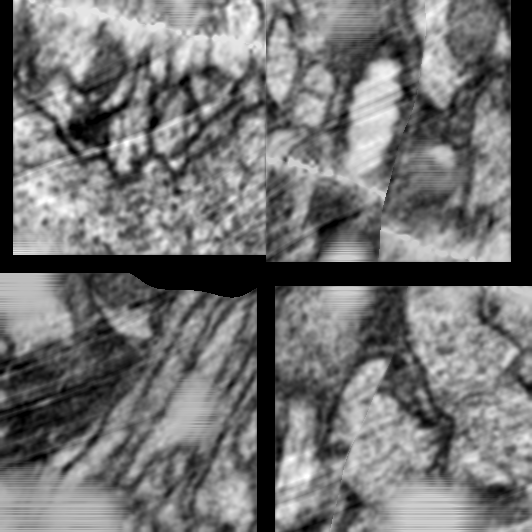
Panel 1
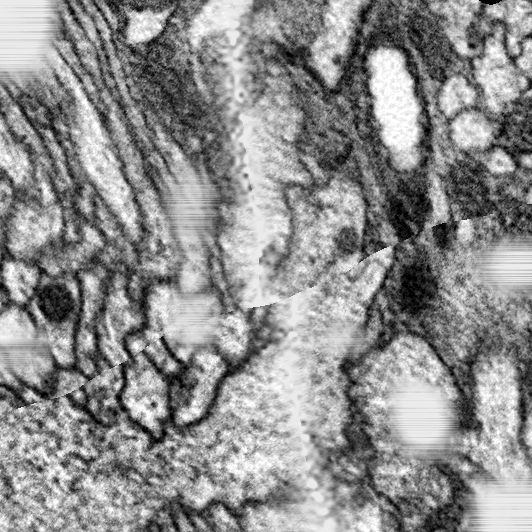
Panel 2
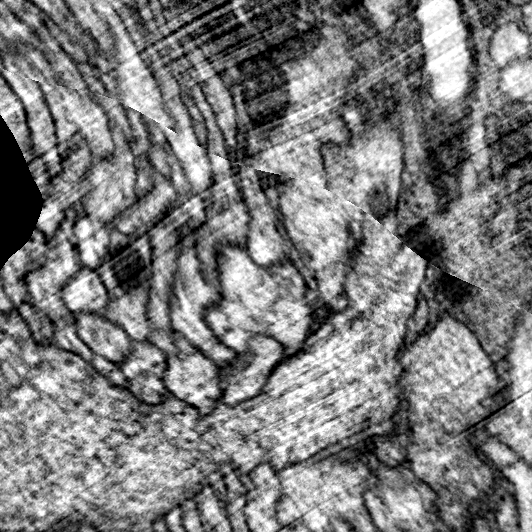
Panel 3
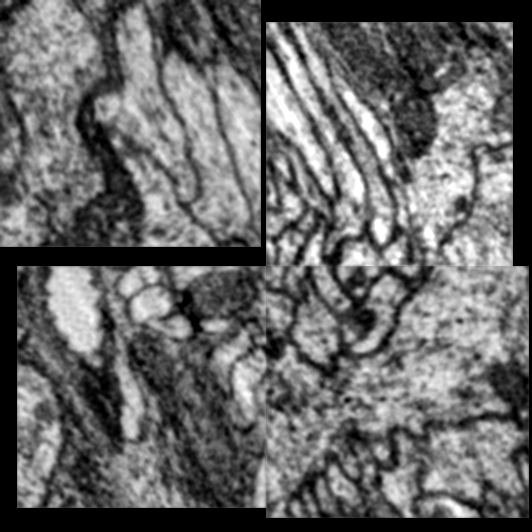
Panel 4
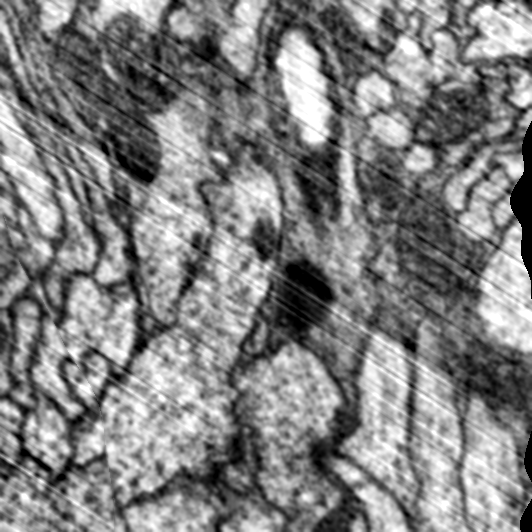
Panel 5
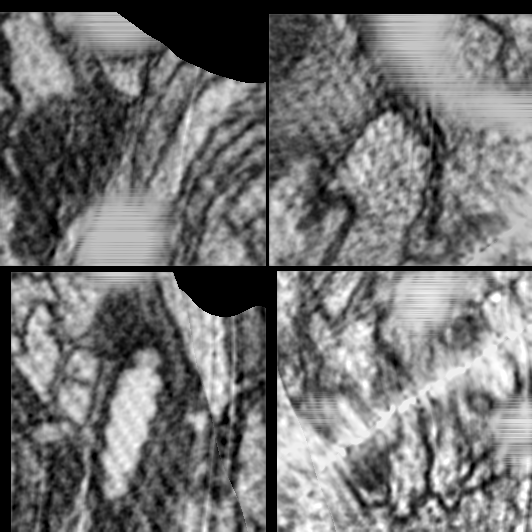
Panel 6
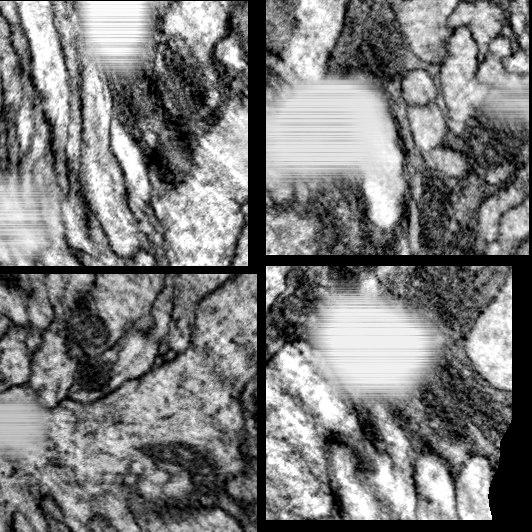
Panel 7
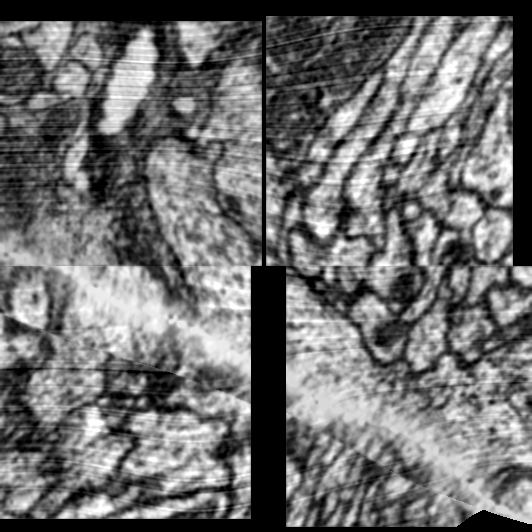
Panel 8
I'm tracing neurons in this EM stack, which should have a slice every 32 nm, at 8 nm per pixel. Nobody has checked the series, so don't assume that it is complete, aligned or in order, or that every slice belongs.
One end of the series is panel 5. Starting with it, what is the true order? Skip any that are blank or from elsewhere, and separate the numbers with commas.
5, 3, 2, 4, 8, 1, 6, 7

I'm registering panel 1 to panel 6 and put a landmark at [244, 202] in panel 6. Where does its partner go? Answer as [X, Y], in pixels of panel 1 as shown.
[252, 431]

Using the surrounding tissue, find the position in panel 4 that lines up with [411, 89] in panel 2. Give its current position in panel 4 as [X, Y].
[90, 283]

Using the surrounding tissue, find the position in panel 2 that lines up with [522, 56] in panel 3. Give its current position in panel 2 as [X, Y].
[472, 108]

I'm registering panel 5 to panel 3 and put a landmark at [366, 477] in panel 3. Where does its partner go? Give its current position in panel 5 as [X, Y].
[220, 509]

